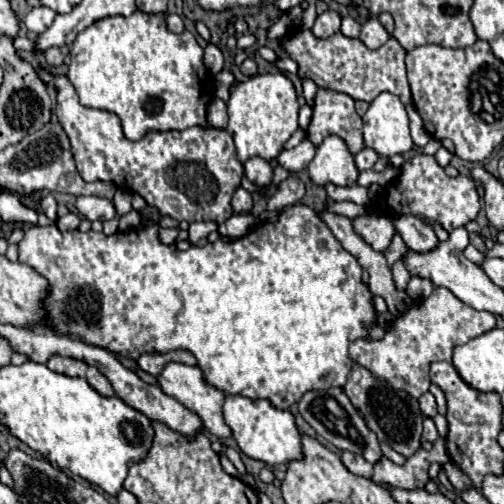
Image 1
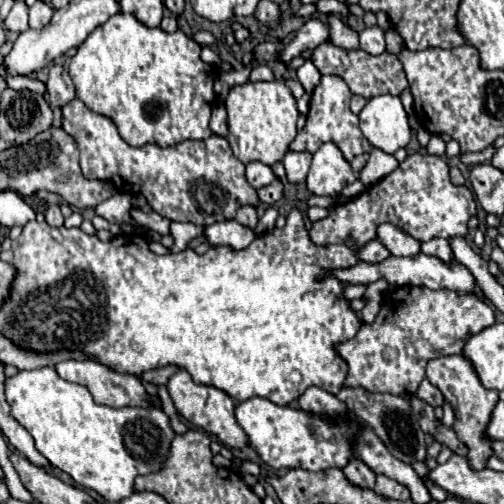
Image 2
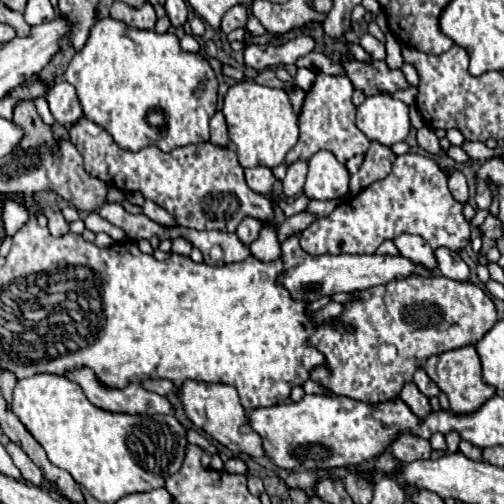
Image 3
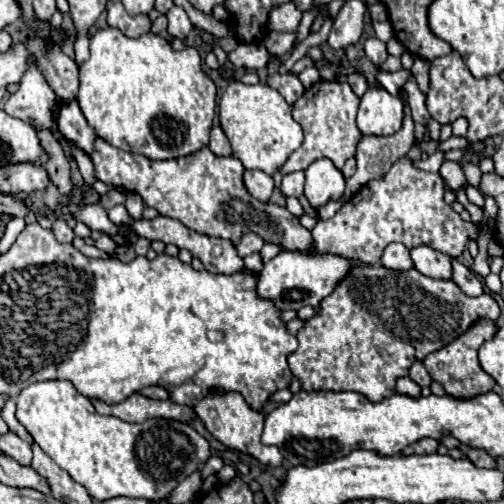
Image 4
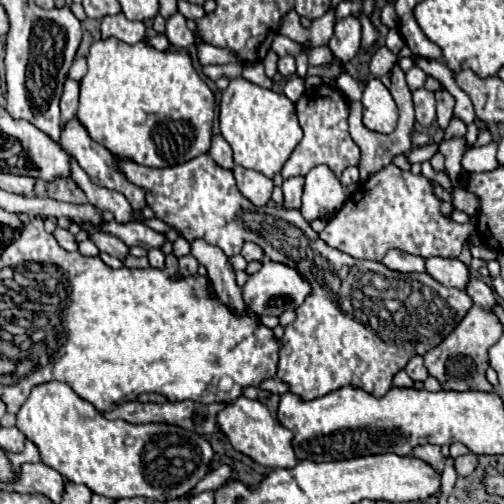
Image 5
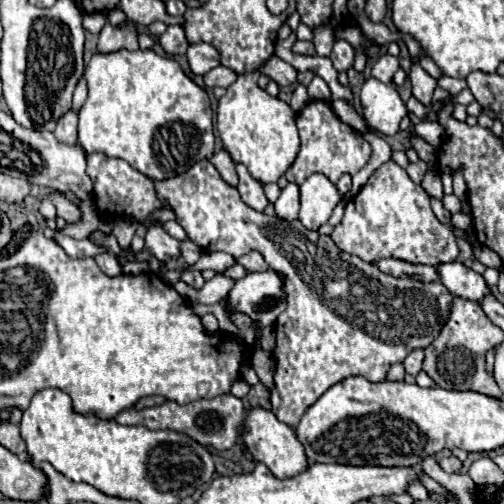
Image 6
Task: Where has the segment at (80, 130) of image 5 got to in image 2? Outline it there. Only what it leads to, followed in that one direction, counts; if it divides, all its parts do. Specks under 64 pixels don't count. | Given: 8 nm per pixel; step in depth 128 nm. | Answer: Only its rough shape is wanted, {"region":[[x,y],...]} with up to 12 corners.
{"region":[[50,66],[48,102],[62,108],[76,96],[68,70]]}

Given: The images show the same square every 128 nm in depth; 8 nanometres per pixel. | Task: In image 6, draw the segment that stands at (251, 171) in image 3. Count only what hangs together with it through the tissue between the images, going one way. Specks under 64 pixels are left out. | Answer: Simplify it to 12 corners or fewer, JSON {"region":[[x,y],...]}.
{"region":[[236,164],[238,192],[250,208],[268,206],[262,182],[244,164]]}

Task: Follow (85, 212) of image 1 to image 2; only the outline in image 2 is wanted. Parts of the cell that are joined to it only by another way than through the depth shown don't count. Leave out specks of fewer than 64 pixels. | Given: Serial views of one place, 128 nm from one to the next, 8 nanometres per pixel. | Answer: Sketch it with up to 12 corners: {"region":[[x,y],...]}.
{"region":[[114,194],[94,208],[112,224],[134,224],[130,194]]}

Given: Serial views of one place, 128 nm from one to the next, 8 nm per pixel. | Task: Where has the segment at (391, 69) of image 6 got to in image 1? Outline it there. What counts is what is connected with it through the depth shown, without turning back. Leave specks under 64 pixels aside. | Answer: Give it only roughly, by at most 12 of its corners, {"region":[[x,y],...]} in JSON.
{"region":[[376,16],[362,24],[360,40],[372,50],[380,48],[390,34]]}

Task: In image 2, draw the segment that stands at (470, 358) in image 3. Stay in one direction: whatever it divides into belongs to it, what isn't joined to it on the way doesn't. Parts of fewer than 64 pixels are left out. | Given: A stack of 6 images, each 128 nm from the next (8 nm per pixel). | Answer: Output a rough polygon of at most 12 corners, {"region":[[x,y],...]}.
{"region":[[428,362],[426,378],[456,408],[454,432],[472,470],[494,456],[486,434],[498,402],[472,364]]}

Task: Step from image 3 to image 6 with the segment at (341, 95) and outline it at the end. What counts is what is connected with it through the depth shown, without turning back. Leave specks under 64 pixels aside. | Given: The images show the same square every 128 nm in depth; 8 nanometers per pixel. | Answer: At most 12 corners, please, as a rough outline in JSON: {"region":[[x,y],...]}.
{"region":[[326,100],[296,118],[300,152],[288,182],[354,176],[372,156]]}

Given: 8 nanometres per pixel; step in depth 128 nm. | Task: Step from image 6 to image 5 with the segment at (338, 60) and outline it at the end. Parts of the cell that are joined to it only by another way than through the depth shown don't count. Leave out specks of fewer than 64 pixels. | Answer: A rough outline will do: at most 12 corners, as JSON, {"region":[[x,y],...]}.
{"region":[[358,16],[336,22],[328,46],[344,64],[358,54]]}

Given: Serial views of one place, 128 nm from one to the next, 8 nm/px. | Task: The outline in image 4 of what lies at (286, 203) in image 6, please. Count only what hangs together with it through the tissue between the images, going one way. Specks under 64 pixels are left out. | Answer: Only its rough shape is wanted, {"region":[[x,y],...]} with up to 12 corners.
{"region":[[304,172],[286,174],[284,196],[302,196]]}

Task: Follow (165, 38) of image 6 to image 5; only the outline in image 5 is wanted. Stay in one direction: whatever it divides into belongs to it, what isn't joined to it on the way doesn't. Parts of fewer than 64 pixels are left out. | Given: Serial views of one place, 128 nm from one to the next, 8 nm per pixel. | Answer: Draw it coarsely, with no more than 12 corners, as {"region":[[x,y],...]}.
{"region":[[180,12],[166,20],[166,36],[176,48],[194,44],[186,18]]}

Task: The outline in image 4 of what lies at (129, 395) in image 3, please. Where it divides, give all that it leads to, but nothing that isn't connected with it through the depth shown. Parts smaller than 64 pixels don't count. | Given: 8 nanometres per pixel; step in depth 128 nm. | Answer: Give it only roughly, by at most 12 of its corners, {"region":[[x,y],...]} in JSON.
{"region":[[140,392],[118,404],[96,398],[98,414],[126,422],[170,418],[190,422],[194,410],[172,400],[152,400]]}

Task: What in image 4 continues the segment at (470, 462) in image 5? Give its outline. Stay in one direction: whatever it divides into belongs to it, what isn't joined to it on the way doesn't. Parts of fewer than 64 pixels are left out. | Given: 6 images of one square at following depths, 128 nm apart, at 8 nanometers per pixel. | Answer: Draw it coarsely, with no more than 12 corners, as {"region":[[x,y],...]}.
{"region":[[470,450],[466,456],[480,468],[496,468],[496,458],[486,450]]}

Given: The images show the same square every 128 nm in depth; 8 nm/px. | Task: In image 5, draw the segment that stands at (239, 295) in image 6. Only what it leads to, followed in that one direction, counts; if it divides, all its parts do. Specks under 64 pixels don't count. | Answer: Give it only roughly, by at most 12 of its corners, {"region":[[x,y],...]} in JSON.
{"region":[[274,260],[242,288],[258,316],[280,316],[312,294],[296,268]]}

